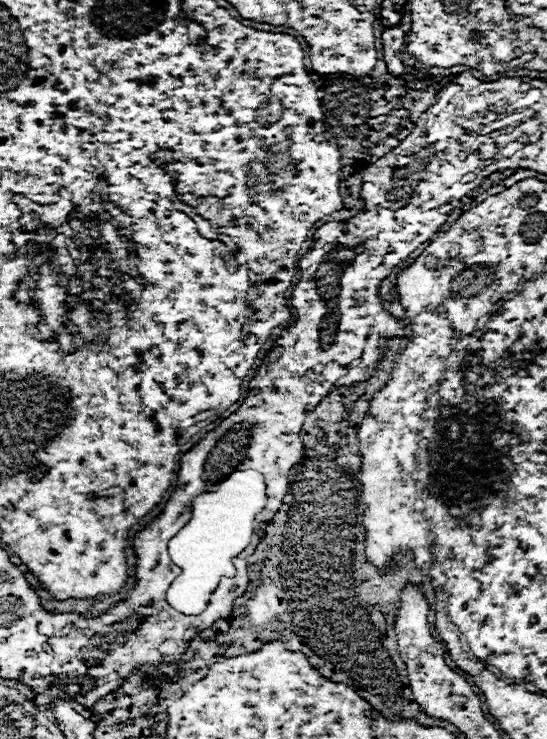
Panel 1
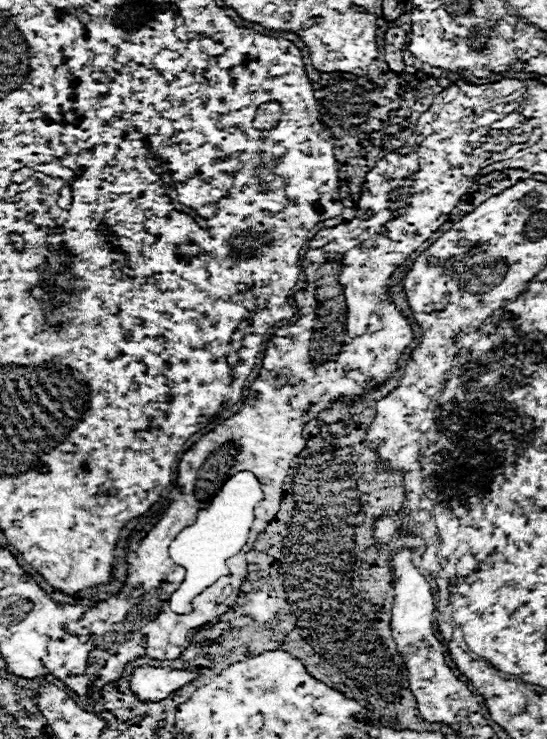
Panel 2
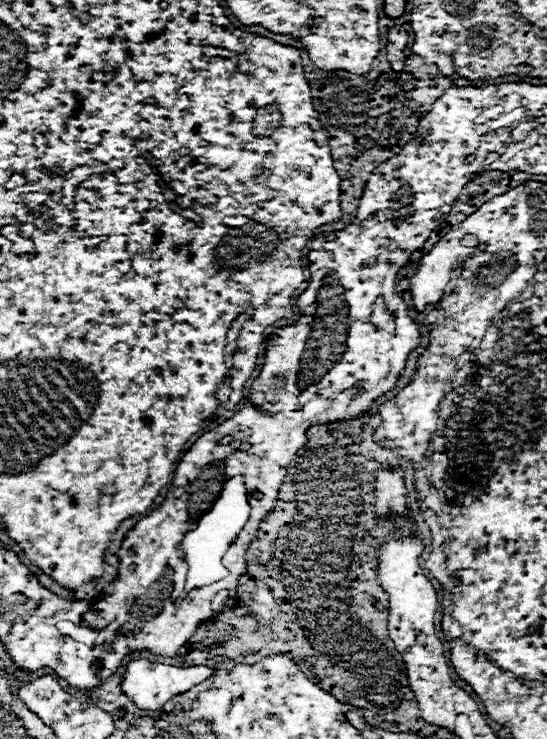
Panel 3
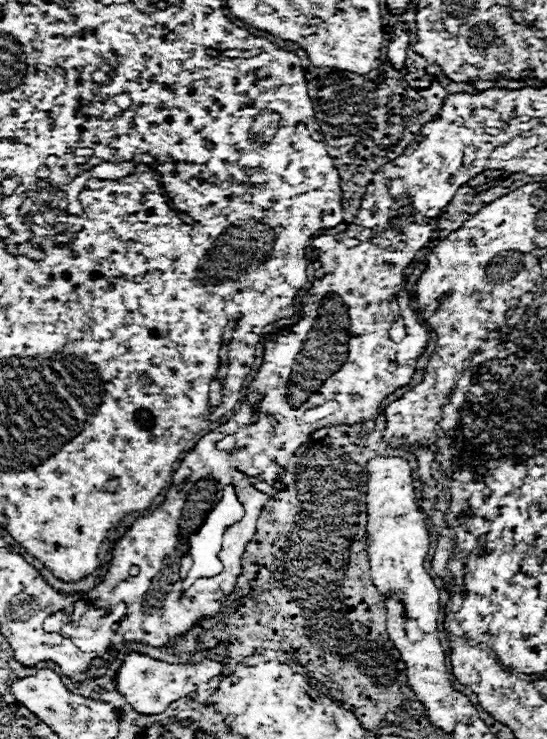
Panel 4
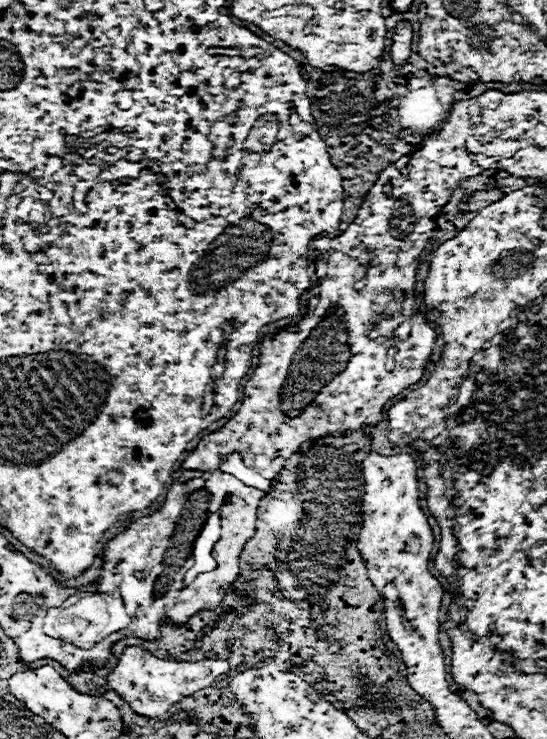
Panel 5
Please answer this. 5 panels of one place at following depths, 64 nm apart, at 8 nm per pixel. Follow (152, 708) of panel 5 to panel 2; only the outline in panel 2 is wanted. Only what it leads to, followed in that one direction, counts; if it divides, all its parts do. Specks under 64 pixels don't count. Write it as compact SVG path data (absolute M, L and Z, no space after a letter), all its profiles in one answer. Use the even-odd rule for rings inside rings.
M140 666L134 670L134 674L130 678L130 686L144 700L162 700L176 688L194 680L196 676L198 676L196 672Z

